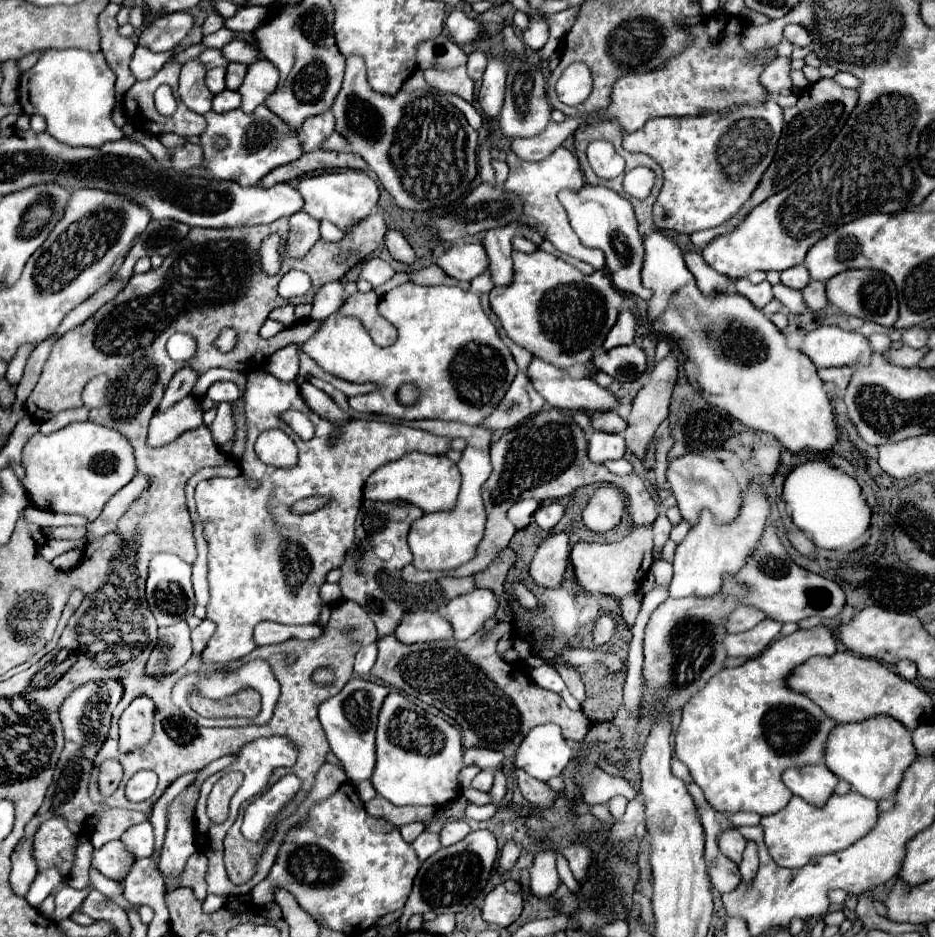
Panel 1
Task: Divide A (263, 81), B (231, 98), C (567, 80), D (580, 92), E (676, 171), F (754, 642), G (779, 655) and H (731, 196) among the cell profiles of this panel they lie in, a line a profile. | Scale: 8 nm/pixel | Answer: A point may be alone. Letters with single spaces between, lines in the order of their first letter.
A
B
C D
E H
F
G

